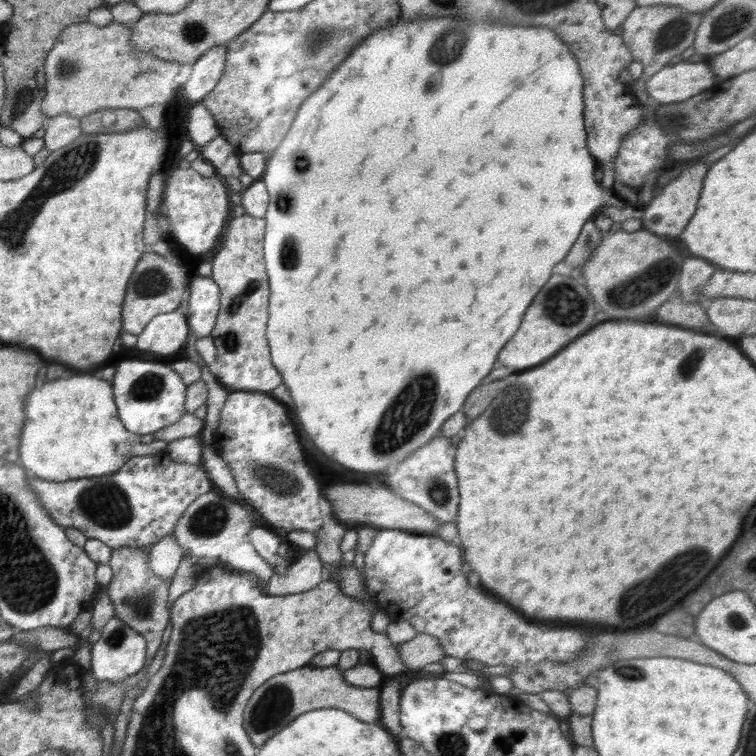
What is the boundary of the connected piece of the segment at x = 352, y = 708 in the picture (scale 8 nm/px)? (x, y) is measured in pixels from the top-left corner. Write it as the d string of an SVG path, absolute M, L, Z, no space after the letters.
M337 665L328 667L304 666L269 678L249 698L243 714L243 725L250 741L261 747L271 736L278 734L301 714L319 708L342 709L367 723L377 722L382 716L381 689L350 685Z

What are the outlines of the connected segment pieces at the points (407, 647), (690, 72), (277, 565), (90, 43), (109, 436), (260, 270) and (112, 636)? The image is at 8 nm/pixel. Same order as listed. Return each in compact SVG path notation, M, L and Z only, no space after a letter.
M417 633L410 641L396 646L400 660L412 669L421 669L426 664L440 662L446 656L438 638L426 633Z
M687 59L662 70L644 81L644 88L652 102L682 102L716 84L716 76L707 61L691 62Z
M256 524L246 533L246 538L248 538L250 544L253 544L256 552L272 566L274 573L284 573L284 571L290 569L295 554L285 556L277 554L278 546L283 540L276 534L274 529Z
M87 20L64 28L64 32L60 32L60 36L44 60L46 84L41 111L47 117L70 113L74 117L81 118L106 108L128 108L138 111L149 106L168 103L168 100L179 92L180 83L176 80L176 76L180 74L183 64L160 59L150 51L138 51L134 45L130 45L130 27L129 24L119 22L96 26Z
M84 372L71 378L44 382L24 400L24 428L20 442L20 464L31 476L50 482L94 478L118 472L128 458L116 456L118 444L142 444L138 434L126 430L118 419L109 382Z
M244 212L230 219L227 230L222 248L211 261L211 278L220 290L219 314L210 337L216 346L217 379L231 391L268 394L283 379L273 366L266 337L270 290L263 257L265 220Z
M112 617L101 628L100 638L92 647L89 671L98 681L108 680L112 681L112 683L124 681L124 679L135 675L144 667L147 646L148 643L142 634L130 628L128 624L118 617Z

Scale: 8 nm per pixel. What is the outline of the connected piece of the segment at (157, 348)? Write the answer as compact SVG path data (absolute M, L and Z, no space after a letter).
M180 307L156 316L138 335L136 348L162 354L164 358L178 357L191 332L187 318Z

